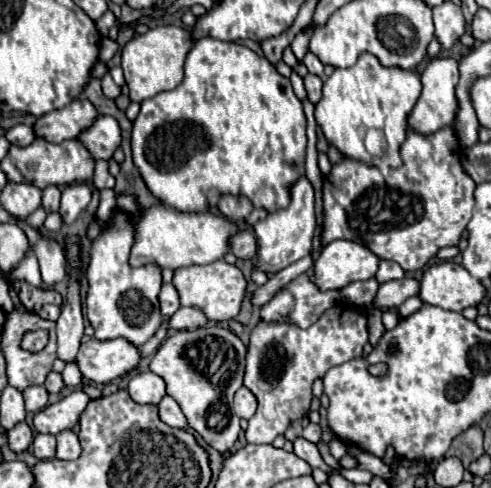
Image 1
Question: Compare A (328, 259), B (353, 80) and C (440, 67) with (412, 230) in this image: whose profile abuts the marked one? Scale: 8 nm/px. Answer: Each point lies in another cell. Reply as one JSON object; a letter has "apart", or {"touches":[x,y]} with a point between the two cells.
{"A":{"touches":[357,242]},"B":{"touches":[383,165]},"C":{"touches":[430,132]}}

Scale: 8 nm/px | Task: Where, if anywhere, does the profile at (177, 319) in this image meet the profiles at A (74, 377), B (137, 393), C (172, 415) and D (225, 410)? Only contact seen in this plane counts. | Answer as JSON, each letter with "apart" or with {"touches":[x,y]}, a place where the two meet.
{"A":"apart","B":"apart","C":"apart","D":{"touches":[191,330]}}

